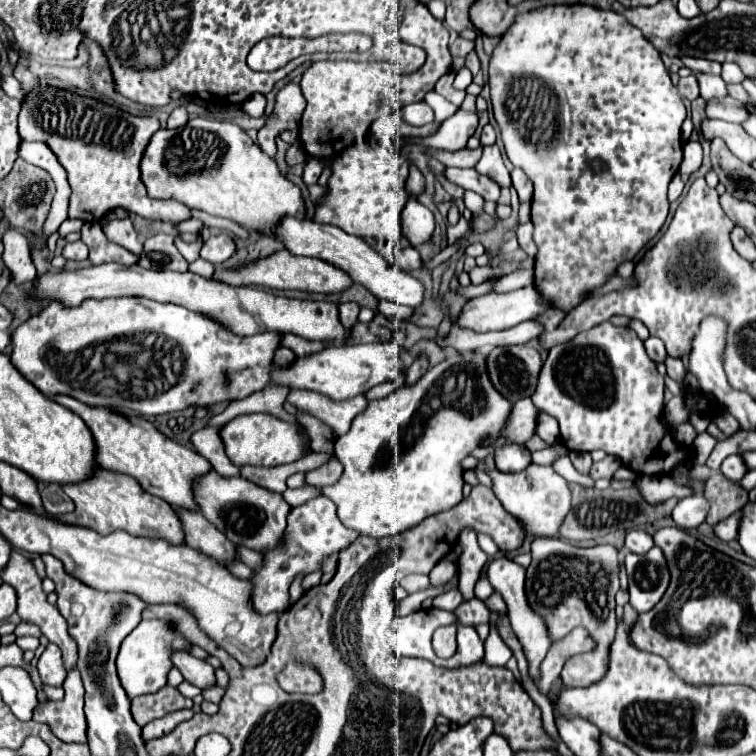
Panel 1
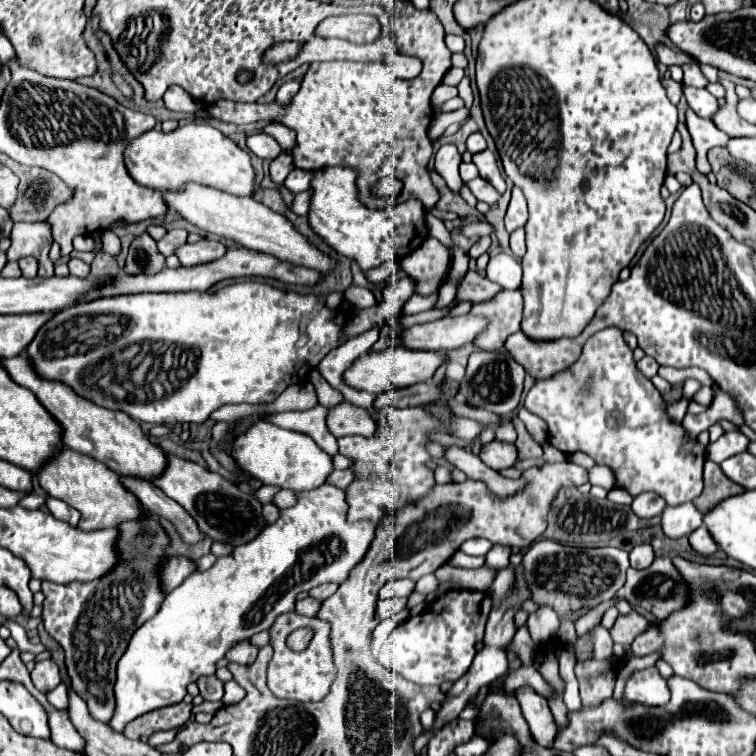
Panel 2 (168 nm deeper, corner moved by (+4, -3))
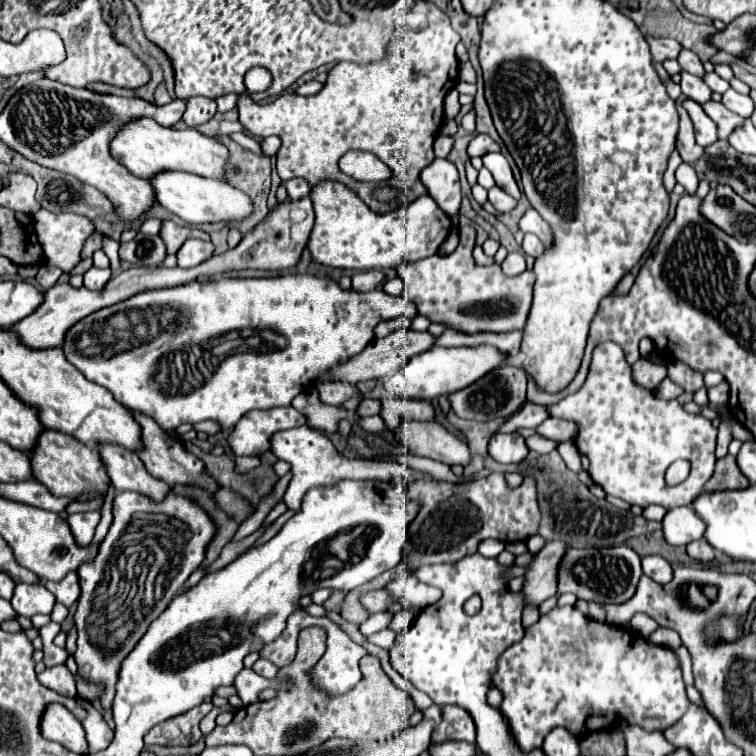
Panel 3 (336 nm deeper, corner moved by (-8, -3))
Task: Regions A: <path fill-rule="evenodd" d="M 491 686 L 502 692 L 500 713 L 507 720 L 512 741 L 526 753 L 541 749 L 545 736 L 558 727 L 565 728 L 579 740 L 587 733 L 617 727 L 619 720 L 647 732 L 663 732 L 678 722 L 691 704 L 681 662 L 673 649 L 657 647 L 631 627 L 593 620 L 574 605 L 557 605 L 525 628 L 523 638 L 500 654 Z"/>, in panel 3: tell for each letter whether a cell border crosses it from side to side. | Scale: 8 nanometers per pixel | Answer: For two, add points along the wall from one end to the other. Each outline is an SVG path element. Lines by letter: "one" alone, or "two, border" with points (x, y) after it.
A: one

